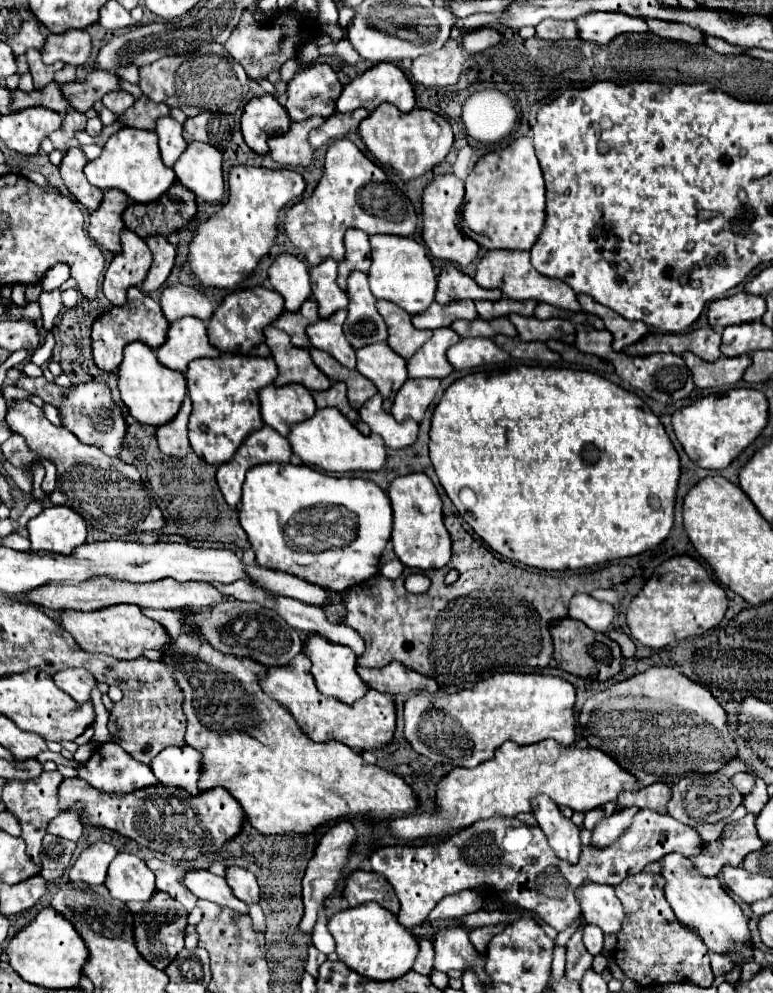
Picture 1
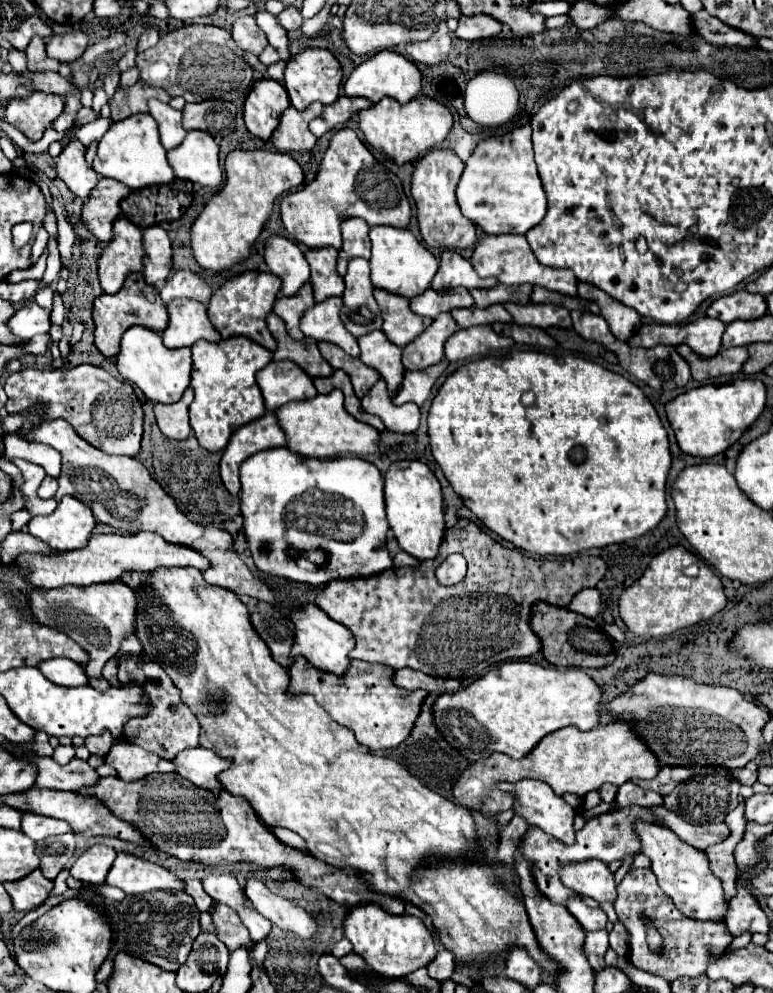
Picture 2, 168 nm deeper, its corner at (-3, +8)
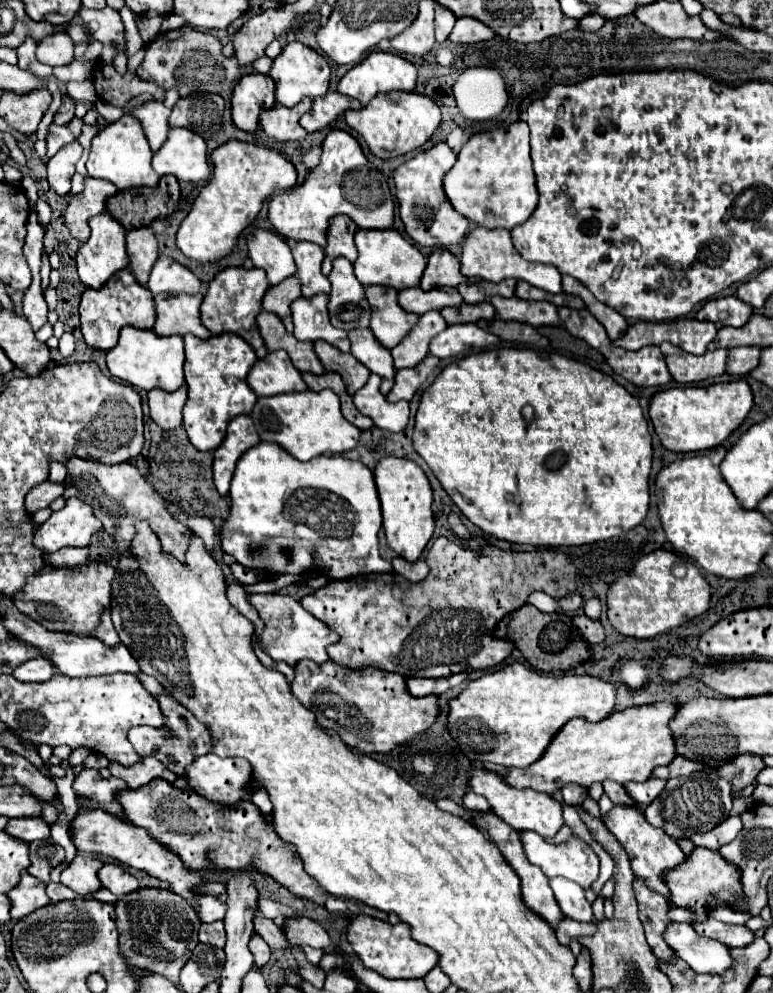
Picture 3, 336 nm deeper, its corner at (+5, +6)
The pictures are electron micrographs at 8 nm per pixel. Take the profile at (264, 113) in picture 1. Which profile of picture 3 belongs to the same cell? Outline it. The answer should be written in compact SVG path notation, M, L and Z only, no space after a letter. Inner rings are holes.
M247 73L243 75L231 97L231 115L233 123L253 133L259 125L259 115L263 109L271 109L275 105L275 83L269 75L261 73Z

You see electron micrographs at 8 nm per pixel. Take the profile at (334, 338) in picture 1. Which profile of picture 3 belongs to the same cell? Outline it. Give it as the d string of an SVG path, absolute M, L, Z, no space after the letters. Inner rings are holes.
M319 293L317 297L299 297L291 303L291 315L295 323L293 335L299 341L327 341L339 351L349 351L349 337L345 331L335 329L327 315L329 297Z

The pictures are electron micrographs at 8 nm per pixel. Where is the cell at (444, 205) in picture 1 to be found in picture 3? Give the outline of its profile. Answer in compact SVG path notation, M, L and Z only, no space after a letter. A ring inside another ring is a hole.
M437 143L393 171L399 215L405 225L405 233L423 247L449 247L465 239L469 221L461 213L455 213L453 205L447 201L447 195L443 191L443 177L455 161L457 155L453 153L453 149L447 143Z

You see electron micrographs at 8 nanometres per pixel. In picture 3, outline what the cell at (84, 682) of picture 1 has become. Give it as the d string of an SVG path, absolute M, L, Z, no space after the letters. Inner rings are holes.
M35 657L31 661L25 661L23 665L19 665L15 669L15 673L11 673L17 681L25 681L25 683L43 683L49 681L55 675L55 667L51 665L49 659L45 657Z

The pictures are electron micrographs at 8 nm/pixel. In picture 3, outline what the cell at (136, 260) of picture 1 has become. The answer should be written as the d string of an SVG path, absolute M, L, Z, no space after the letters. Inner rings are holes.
M109 213L91 217L89 227L91 227L91 237L85 243L81 243L81 247L77 251L77 271L79 271L81 281L87 287L99 289L99 285L105 285L113 273L117 273L119 269L125 269L129 265L127 251L125 251L125 229Z

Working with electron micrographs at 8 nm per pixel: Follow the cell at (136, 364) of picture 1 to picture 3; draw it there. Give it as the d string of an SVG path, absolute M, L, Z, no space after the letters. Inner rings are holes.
M123 327L117 345L107 351L107 367L111 375L145 391L157 387L167 391L179 389L185 383L183 363L183 337L159 337L155 331L143 331L135 327Z

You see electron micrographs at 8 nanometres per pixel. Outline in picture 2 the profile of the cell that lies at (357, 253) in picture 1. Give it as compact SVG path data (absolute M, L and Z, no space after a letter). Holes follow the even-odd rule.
M353 217L345 219L341 223L343 231L343 249L339 251L339 261L337 261L337 271L341 277L347 273L347 265L353 257L371 257L371 241L369 241L369 225L363 223L363 219Z

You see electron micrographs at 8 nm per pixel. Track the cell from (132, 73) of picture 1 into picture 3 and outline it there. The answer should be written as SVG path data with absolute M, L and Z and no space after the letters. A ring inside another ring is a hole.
M170 14L164 18L161 26L161 32L165 33L167 31L177 29L182 27L185 24L186 24L186 21L185 19L183 19L183 17L175 14Z

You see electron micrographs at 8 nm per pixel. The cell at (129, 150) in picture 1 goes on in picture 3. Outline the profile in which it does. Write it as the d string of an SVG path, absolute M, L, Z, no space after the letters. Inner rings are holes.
M123 115L119 121L107 125L93 137L91 153L87 159L87 173L89 177L111 181L113 185L117 185L117 189L155 187L159 181L159 175L151 167L151 157L153 157L153 151L149 149L149 143L145 139L139 119L131 115Z

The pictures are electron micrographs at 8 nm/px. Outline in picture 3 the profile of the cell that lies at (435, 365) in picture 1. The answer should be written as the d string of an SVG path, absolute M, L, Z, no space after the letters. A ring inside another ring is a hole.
M431 311L419 317L417 325L405 335L405 339L391 349L395 359L395 369L415 367L429 355L429 341L447 327L439 311Z

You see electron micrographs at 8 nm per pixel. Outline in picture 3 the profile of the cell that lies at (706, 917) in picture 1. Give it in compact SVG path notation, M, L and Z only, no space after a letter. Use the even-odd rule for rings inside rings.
M613 805L613 809L603 819L603 823L615 835L615 839L623 845L623 849L627 851L627 855L631 859L633 875L645 879L649 889L661 893L663 897L669 897L669 889L667 889L667 885L663 881L663 873L685 861L685 853L679 849L679 845L667 833L663 833L663 829L657 829L657 827L649 825L645 821L643 813L637 807Z

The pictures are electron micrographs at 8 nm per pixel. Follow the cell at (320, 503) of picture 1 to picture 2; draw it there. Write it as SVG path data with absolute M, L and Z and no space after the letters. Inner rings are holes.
M287 447L255 453L241 465L241 515L245 519L243 529L251 557L255 565L265 573L307 585L325 585L339 577L371 577L393 567L393 561L385 547L389 523L385 517L383 477L375 465L363 459L303 459L301 455L291 453ZM291 547L303 551L323 549L327 559L323 565L315 565L305 557L291 557L287 553Z

